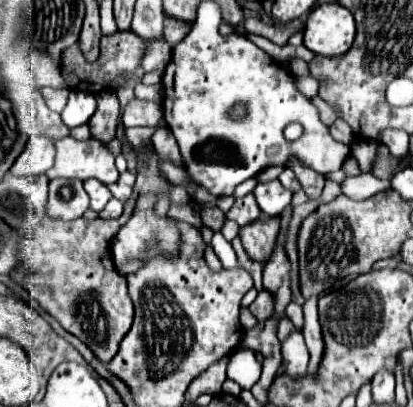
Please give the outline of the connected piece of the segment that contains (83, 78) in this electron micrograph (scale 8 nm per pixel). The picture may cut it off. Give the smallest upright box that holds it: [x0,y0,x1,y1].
[62,32,146,92]

